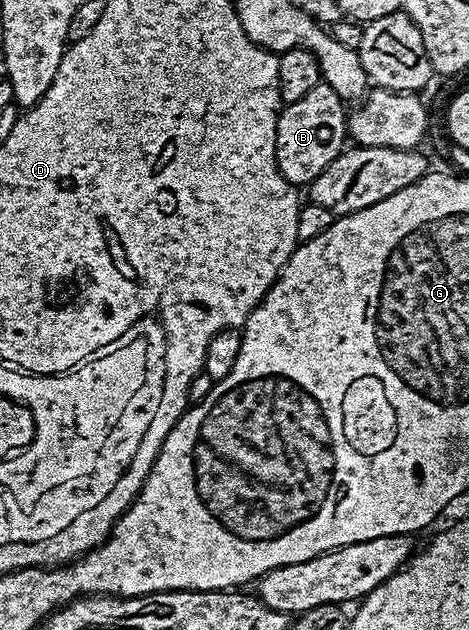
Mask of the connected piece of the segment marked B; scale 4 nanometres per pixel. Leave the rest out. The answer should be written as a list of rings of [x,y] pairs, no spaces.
[[[330,85],[311,87],[303,99],[285,105],[277,116],[275,159],[283,176],[292,185],[307,187],[347,145],[347,105]]]

